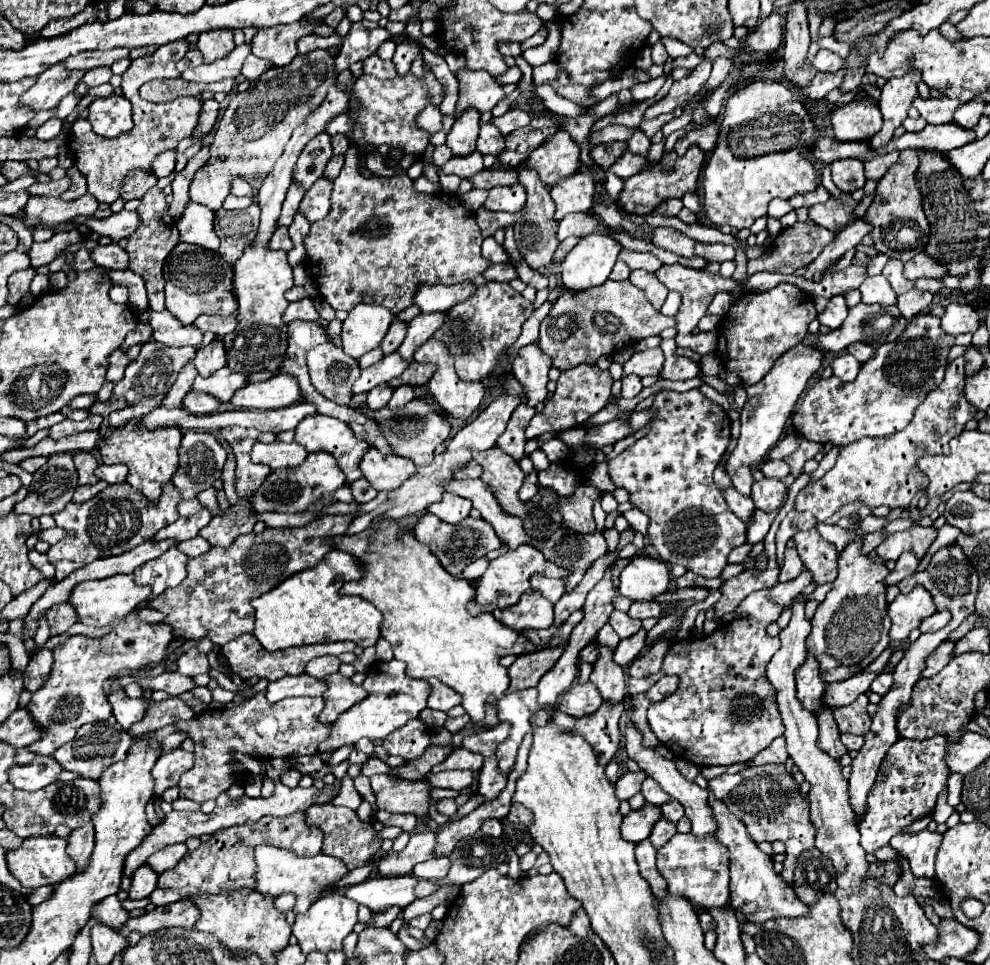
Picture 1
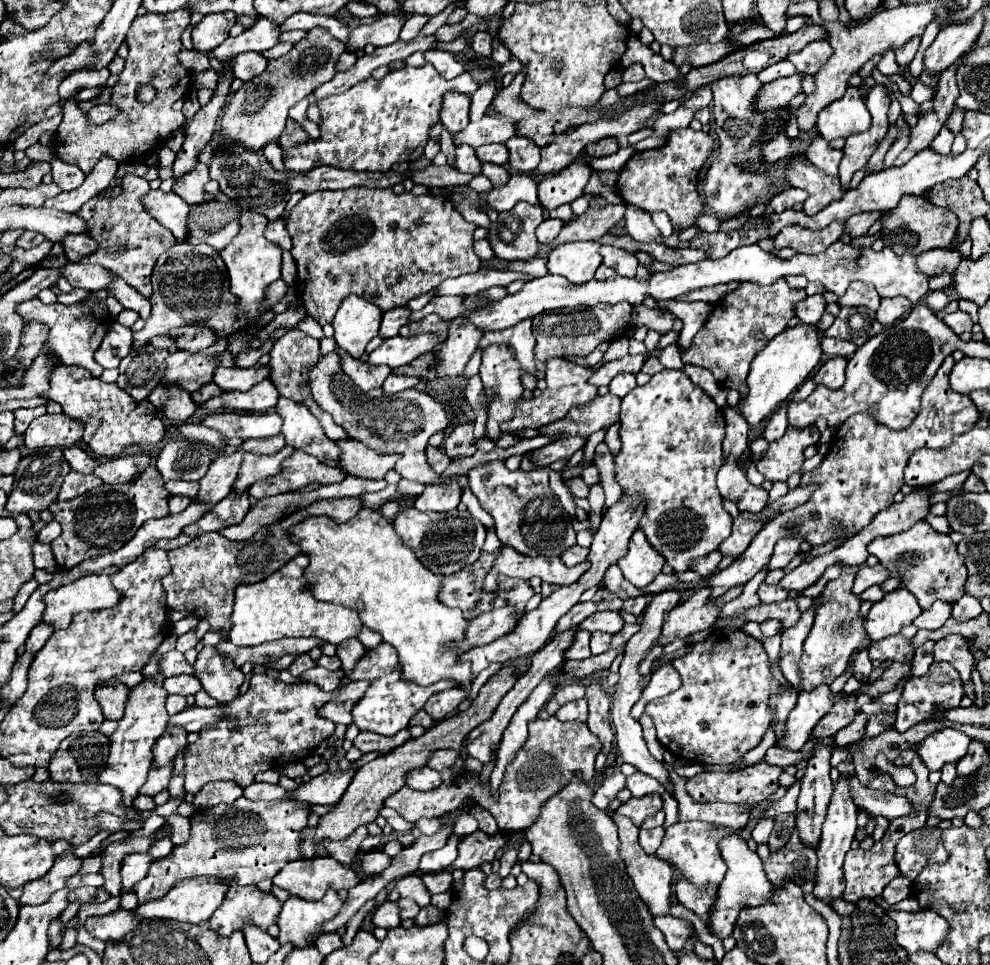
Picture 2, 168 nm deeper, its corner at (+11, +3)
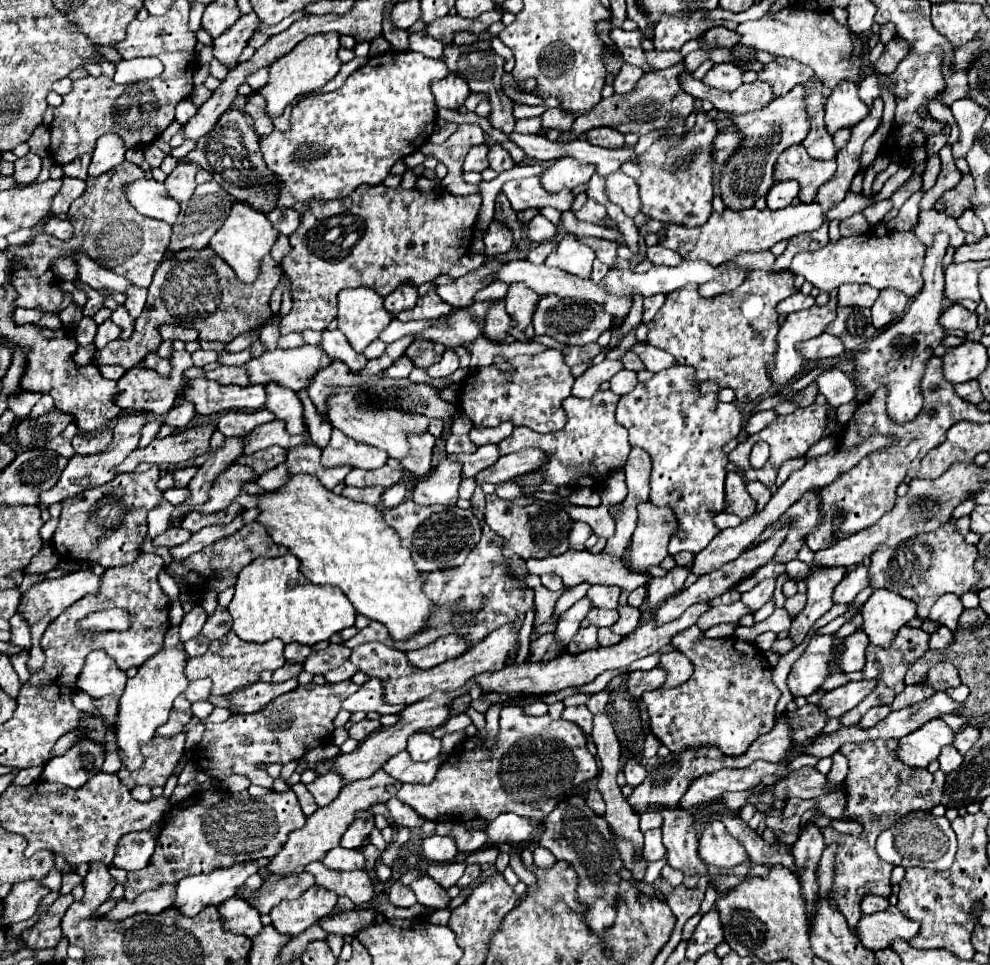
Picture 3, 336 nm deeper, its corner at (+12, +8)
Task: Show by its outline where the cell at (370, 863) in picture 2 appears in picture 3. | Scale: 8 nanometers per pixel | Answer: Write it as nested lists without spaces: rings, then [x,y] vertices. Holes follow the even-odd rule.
[[[334,847],[328,851],[328,855],[322,861],[330,869],[364,869],[364,853],[362,849],[344,849],[344,847]]]

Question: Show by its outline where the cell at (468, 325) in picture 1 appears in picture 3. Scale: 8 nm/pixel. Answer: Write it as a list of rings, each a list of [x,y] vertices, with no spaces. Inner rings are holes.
[[[450,347],[444,351],[442,359],[438,363],[434,363],[432,367],[426,369],[426,373],[430,377],[446,377],[446,375],[452,375],[456,369],[460,367],[460,357],[456,355],[456,351]]]

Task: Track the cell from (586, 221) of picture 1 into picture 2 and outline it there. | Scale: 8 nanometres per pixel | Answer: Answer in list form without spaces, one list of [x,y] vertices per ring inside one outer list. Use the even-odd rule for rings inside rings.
[[[543,220],[537,226],[537,240],[541,244],[551,244],[561,228],[563,228],[563,220]]]

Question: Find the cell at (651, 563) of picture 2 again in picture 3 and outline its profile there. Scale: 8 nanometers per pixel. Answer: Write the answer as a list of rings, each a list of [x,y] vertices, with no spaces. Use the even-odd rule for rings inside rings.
[[[650,501],[638,509],[638,527],[630,541],[630,561],[634,571],[646,571],[660,565],[668,555],[668,541],[676,533],[676,519],[666,507],[656,507]]]

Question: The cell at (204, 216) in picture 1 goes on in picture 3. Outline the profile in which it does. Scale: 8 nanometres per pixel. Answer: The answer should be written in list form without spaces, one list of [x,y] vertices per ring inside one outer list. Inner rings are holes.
[[[138,179],[128,183],[126,197],[144,217],[160,219],[168,225],[174,225],[178,219],[180,205],[168,195],[164,183],[158,183],[156,179]]]

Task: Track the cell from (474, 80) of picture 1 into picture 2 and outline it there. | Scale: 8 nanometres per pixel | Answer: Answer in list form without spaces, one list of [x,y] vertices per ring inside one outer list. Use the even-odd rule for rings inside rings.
[[[427,50],[427,52],[425,52],[425,60],[427,60],[429,64],[433,64],[443,78],[449,78],[449,80],[451,80],[451,78],[463,74],[463,66],[455,60],[455,56],[453,56],[451,52]]]

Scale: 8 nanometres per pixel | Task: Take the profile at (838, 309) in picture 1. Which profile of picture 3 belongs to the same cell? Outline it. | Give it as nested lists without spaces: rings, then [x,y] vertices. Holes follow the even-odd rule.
[[[794,293],[790,295],[788,299],[784,299],[776,311],[778,313],[784,313],[784,315],[790,315],[790,313],[796,313],[796,311],[802,311],[802,309],[810,309],[814,307],[814,297],[812,295],[804,295],[804,293]]]

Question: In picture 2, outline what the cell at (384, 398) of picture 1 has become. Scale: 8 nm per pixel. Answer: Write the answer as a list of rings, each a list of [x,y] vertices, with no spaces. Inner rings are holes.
[[[343,348],[335,350],[341,356],[341,368],[345,374],[349,374],[349,378],[353,378],[353,382],[361,388],[361,390],[373,390],[373,388],[381,388],[385,378],[391,374],[391,368],[385,366],[373,366],[369,362],[361,362],[355,360],[351,356],[347,356],[347,352]]]

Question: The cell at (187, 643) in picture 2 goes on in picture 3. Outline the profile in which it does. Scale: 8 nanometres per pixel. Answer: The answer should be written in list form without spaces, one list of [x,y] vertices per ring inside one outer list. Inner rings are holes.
[[[194,607],[190,613],[186,613],[184,621],[180,623],[180,641],[186,643],[188,639],[194,639],[206,623],[206,613],[202,607]]]

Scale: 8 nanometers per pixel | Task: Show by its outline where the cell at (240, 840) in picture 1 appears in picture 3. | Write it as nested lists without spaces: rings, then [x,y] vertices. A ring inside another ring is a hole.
[[[292,789],[284,793],[270,791],[262,797],[250,797],[248,791],[198,791],[166,815],[166,827],[158,835],[156,851],[148,867],[128,873],[124,887],[126,901],[132,901],[140,893],[156,889],[164,883],[178,883],[180,877],[210,873],[218,867],[230,867],[250,859],[272,859],[276,851],[284,847],[288,835],[300,829],[304,821],[306,815],[302,813],[298,797]]]

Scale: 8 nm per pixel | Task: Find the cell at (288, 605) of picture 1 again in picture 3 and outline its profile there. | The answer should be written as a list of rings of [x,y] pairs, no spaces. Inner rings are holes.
[[[290,553],[252,561],[240,571],[234,589],[234,599],[228,605],[228,613],[234,619],[232,631],[250,643],[266,643],[278,637],[284,643],[296,641],[302,645],[316,645],[352,627],[356,619],[356,611],[352,603],[348,603],[348,597],[330,585],[315,585],[304,579],[300,559]]]

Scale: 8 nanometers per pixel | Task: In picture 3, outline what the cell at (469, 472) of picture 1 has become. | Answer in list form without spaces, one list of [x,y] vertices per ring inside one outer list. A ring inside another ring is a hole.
[[[420,433],[410,437],[412,451],[410,455],[402,461],[404,469],[410,471],[416,477],[426,477],[432,471],[432,447],[434,447],[434,437],[430,433]]]

